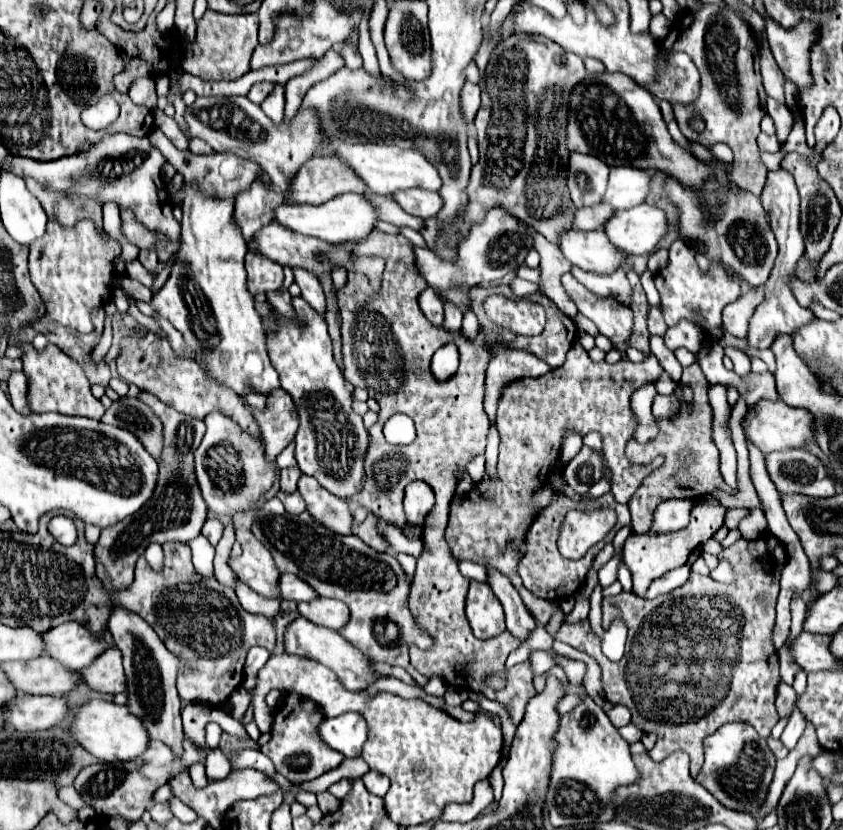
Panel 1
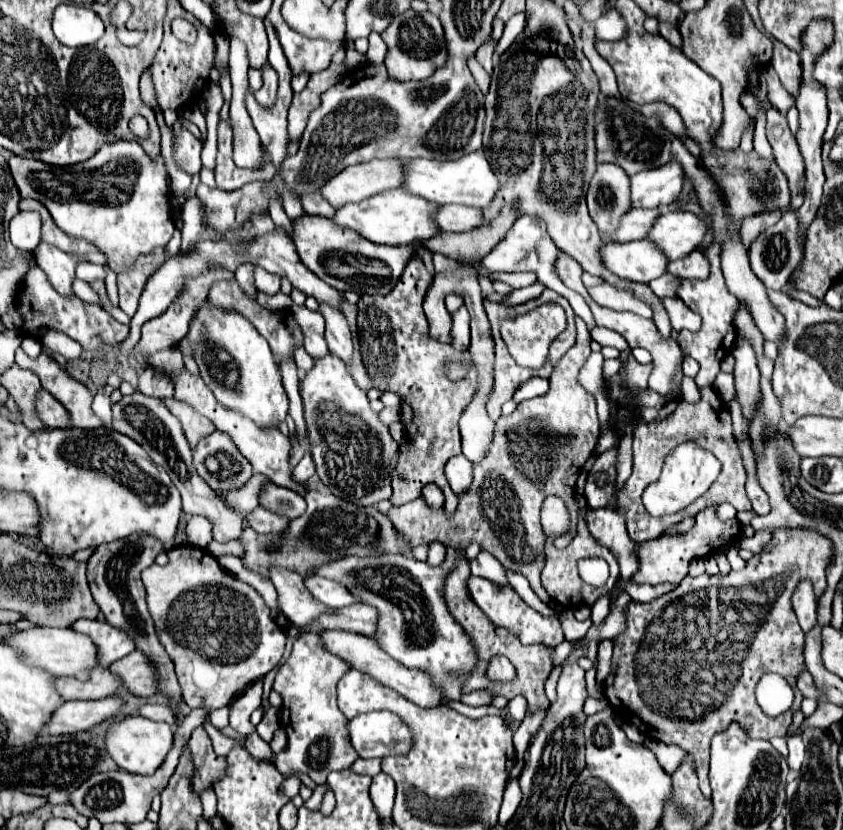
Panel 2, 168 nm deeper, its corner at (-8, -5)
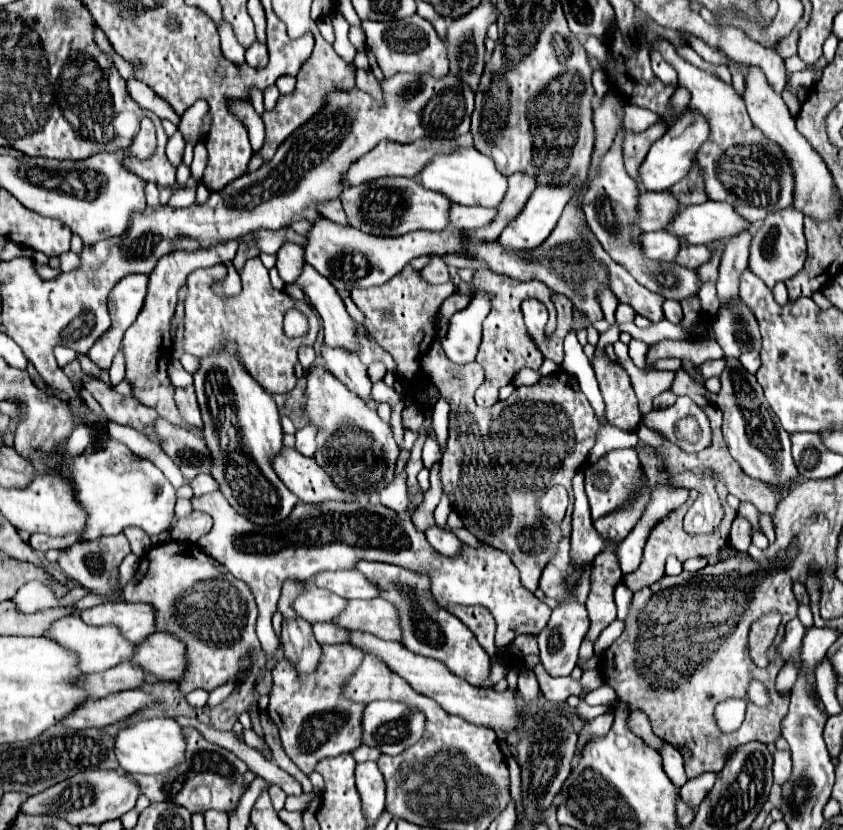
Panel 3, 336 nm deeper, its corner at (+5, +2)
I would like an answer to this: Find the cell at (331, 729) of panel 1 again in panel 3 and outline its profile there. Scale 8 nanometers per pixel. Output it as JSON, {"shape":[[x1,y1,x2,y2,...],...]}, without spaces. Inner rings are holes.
{"shape":[[372,701,364,709,362,717,364,727,364,745,376,747,386,755,398,755,414,743,418,743,426,731,426,717,420,711,412,711,406,703,400,701]]}

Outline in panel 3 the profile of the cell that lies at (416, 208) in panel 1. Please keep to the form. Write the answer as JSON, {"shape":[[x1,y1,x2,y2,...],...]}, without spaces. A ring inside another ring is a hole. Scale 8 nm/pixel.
{"shape":[[452,205,452,215,450,215,450,225,454,229,480,229,486,227,494,221,496,209,486,209,486,207,466,207,466,205]]}

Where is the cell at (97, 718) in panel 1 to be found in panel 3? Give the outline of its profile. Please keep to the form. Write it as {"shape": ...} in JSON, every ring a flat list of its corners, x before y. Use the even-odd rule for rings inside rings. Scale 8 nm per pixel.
{"shape":[[168,717,142,719,136,725,122,729,120,735,116,737,116,757,120,767,128,773,142,773,142,775,166,773,184,763,184,753,186,753,184,729,178,725,178,721]]}

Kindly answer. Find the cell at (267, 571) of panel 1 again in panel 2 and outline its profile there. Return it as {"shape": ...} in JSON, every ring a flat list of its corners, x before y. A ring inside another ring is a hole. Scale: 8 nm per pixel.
{"shape":[[271,566,269,568,269,578,275,584,275,590,279,594,279,610,297,626,305,626,313,622,317,616,329,612,327,606,321,606,309,590,303,586,301,574,281,568,281,566]]}

